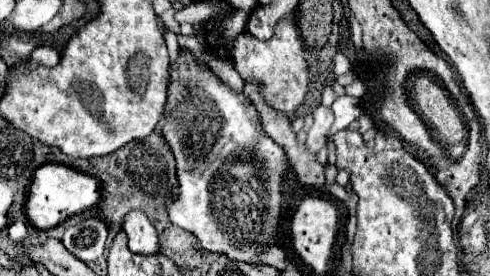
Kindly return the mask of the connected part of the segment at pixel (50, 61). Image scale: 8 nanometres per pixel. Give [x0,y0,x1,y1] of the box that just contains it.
[31,46,61,66]

